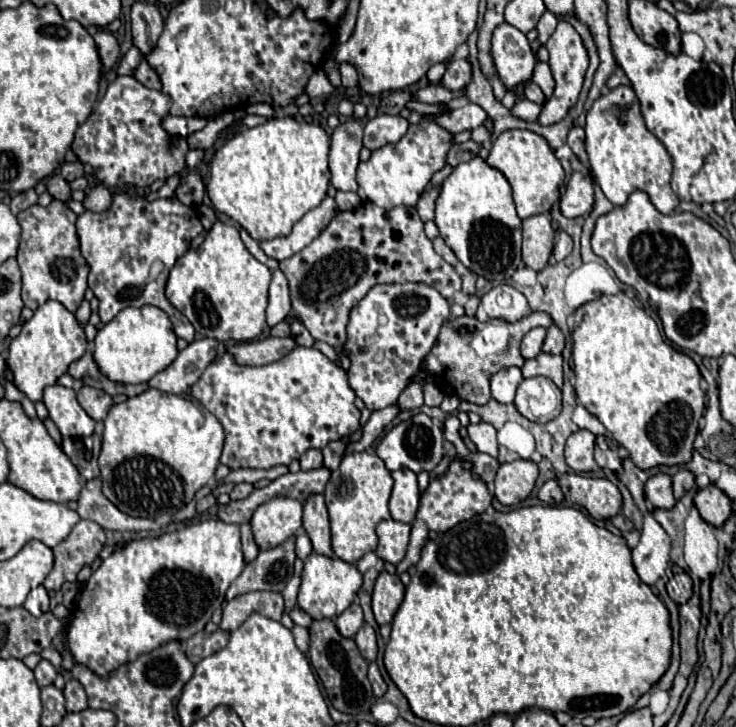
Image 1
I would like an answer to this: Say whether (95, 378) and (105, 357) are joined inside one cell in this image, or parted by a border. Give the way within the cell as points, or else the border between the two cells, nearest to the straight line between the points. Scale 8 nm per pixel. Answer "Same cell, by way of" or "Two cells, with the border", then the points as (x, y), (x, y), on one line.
Two cells, with the border (91, 349), (99, 371), (107, 379), (126, 384), (148, 382)

